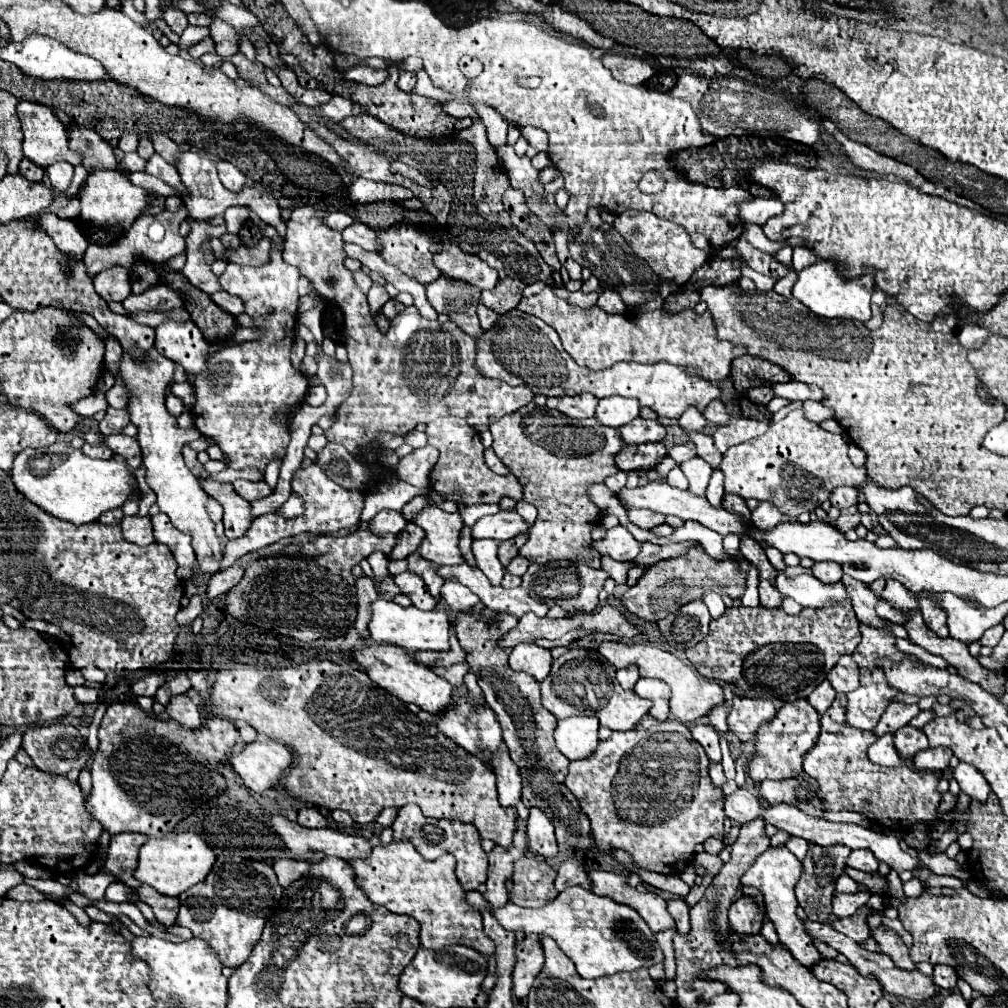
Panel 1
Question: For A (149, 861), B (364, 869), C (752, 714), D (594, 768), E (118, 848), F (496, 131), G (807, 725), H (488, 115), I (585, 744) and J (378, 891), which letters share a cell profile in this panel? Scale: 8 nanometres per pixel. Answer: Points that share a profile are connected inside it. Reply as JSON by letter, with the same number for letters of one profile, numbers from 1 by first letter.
{"A":1,"B":2,"C":3,"D":4,"E":5,"F":6,"G":7,"H":6,"I":8,"J":2}

